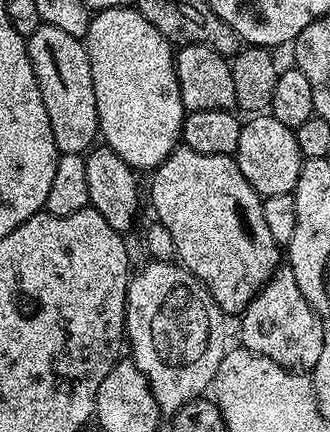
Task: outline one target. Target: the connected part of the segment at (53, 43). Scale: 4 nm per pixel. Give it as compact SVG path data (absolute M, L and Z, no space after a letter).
M41 22L38 30L27 37L26 43L32 69L42 90L42 102L46 102L46 115L50 118L50 130L54 134L57 153L87 153L97 143L100 123L85 41L79 36L58 30L58 26Z

